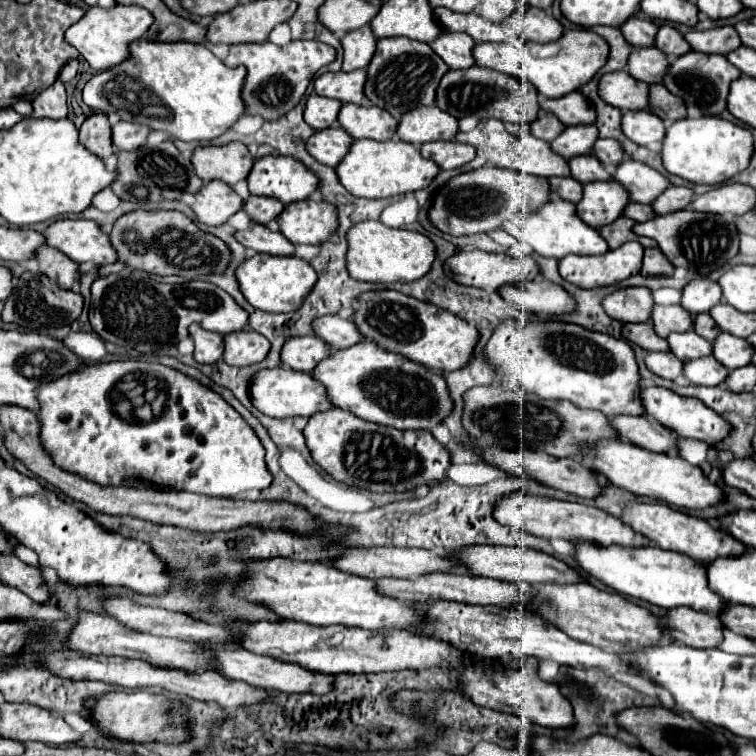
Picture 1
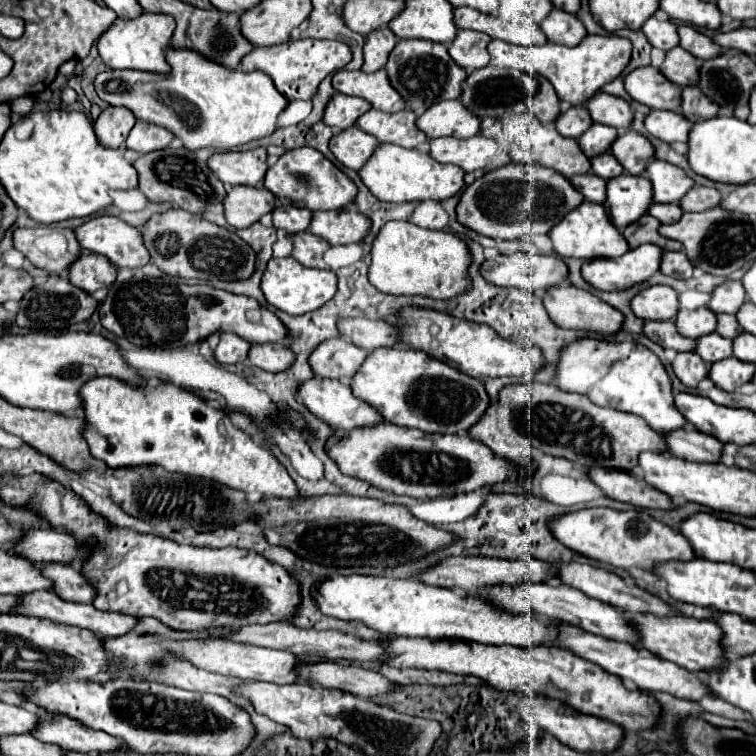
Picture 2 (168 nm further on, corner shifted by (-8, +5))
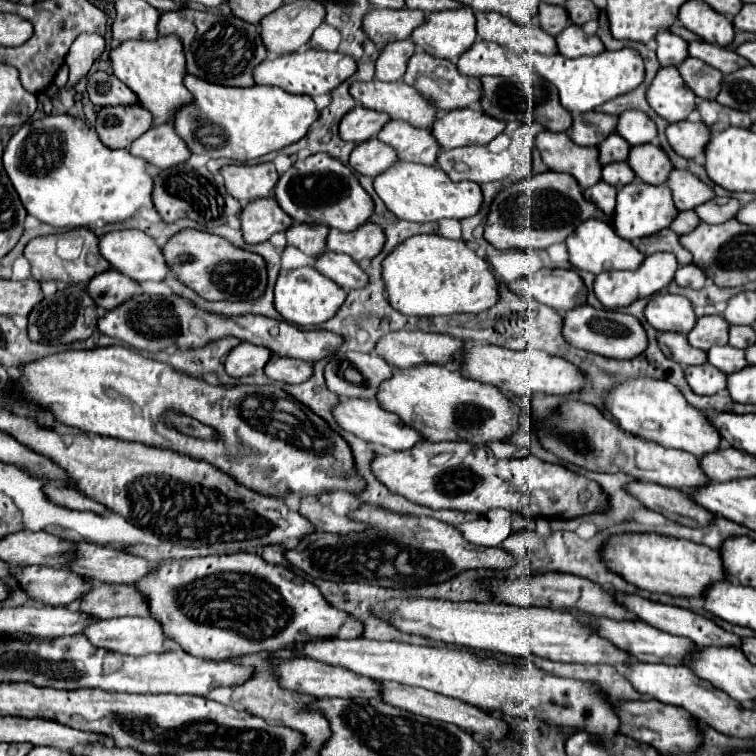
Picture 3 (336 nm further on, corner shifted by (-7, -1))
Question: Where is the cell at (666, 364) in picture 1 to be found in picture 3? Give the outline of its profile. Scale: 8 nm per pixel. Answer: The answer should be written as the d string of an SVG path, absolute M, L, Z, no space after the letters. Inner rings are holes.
M710 364L684 368L684 378L696 394L716 394L726 388L726 374Z

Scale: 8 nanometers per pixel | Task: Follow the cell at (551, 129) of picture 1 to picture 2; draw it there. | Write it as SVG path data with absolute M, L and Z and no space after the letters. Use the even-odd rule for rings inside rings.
M571 106L567 112L563 112L555 120L555 128L565 138L577 138L581 132L587 132L591 128L593 120L589 116L589 110L585 106Z

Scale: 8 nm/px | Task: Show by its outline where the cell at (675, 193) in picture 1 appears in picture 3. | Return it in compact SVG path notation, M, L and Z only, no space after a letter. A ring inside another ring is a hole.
M712 198L694 208L698 218L708 224L726 222L728 218L736 216L736 210L740 210L740 202L734 198Z

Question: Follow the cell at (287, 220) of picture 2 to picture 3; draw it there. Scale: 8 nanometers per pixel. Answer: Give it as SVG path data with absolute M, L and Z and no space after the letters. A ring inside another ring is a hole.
M294 224L284 234L286 234L290 246L296 246L306 256L316 258L318 254L322 254L326 250L328 230L330 228L324 224Z

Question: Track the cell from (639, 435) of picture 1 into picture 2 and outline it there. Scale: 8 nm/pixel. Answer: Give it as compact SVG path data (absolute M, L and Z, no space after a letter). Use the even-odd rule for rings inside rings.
M693 426L665 434L665 440L669 444L669 452L673 456L681 456L683 460L705 460L705 464L721 462L723 442L699 432Z

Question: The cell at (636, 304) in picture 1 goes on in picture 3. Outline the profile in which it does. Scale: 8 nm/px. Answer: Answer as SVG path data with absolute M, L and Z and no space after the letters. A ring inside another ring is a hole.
M656 294L654 298L650 298L644 316L648 324L660 332L688 334L688 330L692 330L696 322L690 300L674 294Z

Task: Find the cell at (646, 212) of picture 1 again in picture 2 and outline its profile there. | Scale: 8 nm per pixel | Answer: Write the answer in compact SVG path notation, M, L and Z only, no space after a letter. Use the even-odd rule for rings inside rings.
M653 204L649 214L655 216L661 224L673 224L683 216L683 210L679 204Z

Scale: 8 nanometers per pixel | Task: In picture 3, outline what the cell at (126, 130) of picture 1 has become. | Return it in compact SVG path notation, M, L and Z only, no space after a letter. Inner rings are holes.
M170 124L152 126L130 146L132 156L140 156L158 168L168 168L186 162L190 150Z

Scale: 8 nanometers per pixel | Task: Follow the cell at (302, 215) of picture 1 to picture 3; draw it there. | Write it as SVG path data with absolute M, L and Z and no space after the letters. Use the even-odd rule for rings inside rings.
M366 222L364 226L358 226L352 232L340 232L336 228L330 228L330 234L326 238L326 248L332 252L348 254L350 258L358 260L370 260L376 256L384 246L384 232L378 224Z

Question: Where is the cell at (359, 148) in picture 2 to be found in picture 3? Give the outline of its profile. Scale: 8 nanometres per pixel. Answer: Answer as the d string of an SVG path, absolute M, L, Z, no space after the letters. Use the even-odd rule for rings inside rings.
M370 138L370 140L354 146L354 150L350 152L348 164L358 174L374 178L380 172L388 170L396 160L398 160L396 152L388 144L382 144L378 138Z

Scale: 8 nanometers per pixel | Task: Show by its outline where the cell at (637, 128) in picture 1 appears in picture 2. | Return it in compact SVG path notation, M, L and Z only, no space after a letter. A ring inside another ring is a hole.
M651 110L651 114L645 118L647 130L663 140L663 142L683 142L687 144L689 140L689 120L681 116L679 112L665 112L665 110Z

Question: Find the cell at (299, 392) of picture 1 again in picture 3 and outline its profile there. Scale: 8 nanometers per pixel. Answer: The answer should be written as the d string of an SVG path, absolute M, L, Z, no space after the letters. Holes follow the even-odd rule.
M348 398L348 402L338 402L332 408L332 416L342 430L352 432L354 436L358 436L366 442L372 442L374 446L382 446L382 448L388 448L388 450L406 450L406 448L412 448L412 444L420 442L420 436L416 434L416 430L402 424L392 412L382 410L376 400Z

